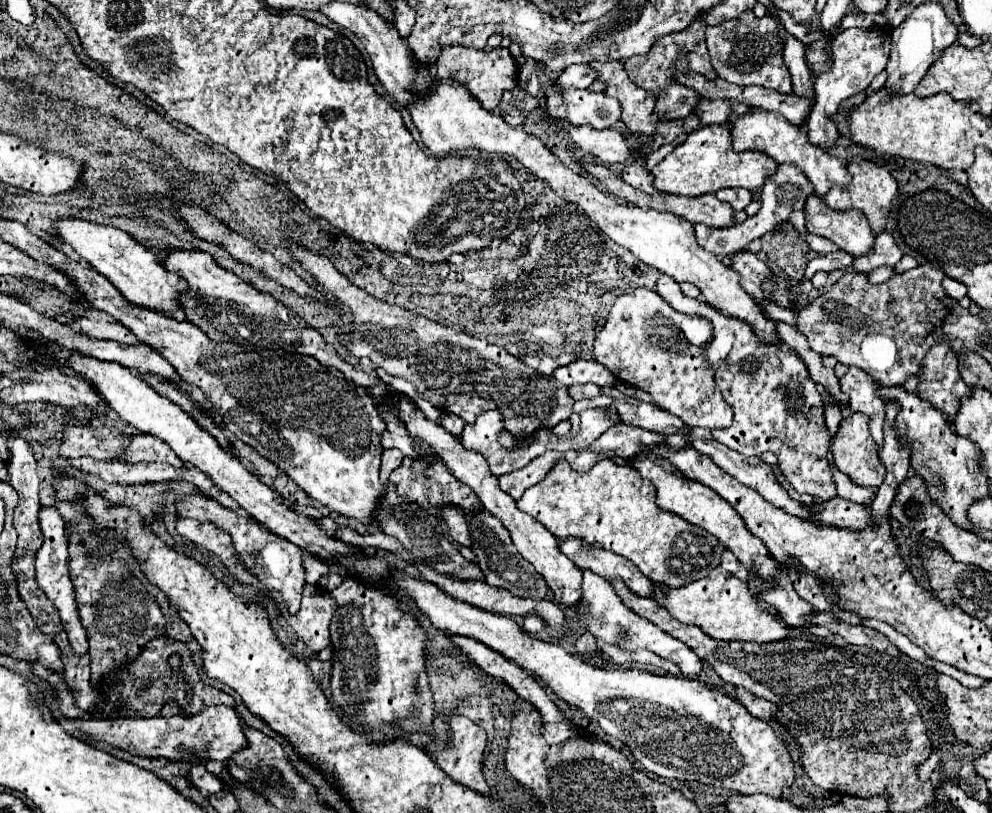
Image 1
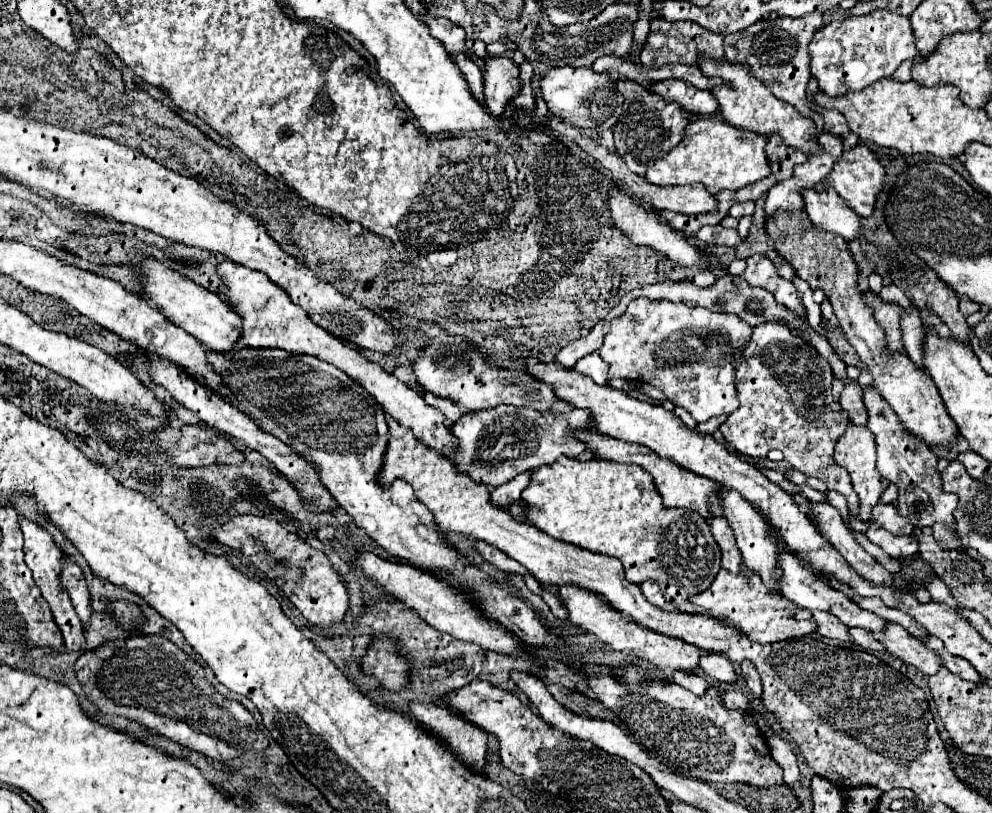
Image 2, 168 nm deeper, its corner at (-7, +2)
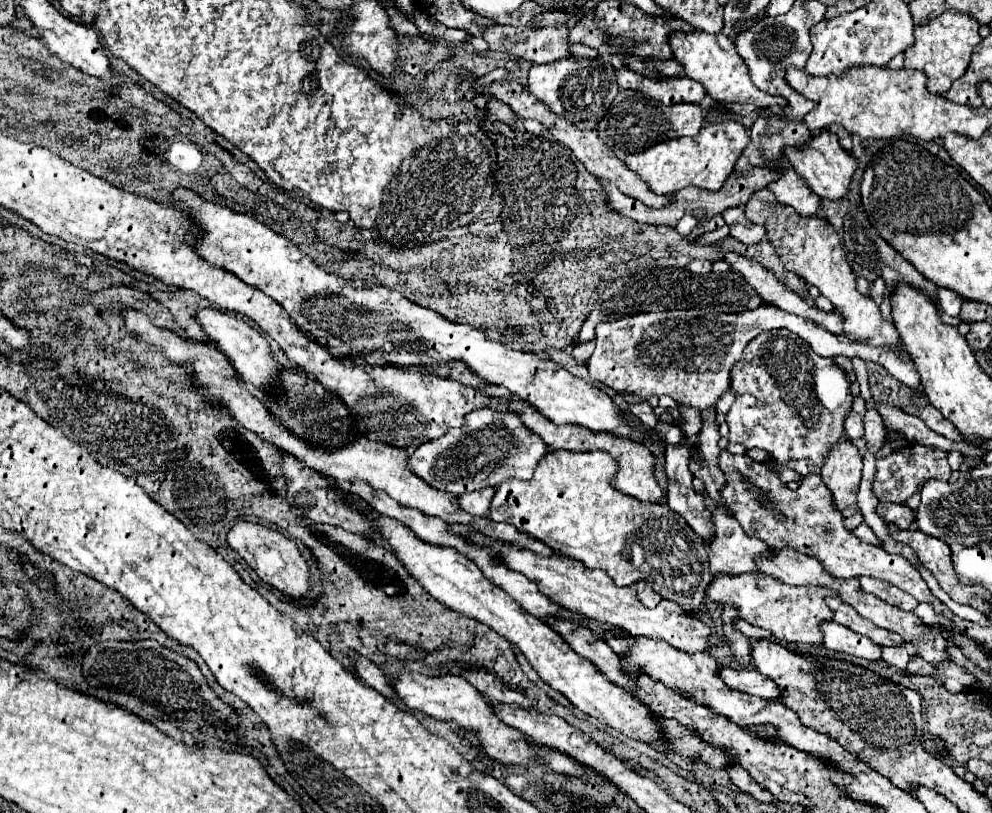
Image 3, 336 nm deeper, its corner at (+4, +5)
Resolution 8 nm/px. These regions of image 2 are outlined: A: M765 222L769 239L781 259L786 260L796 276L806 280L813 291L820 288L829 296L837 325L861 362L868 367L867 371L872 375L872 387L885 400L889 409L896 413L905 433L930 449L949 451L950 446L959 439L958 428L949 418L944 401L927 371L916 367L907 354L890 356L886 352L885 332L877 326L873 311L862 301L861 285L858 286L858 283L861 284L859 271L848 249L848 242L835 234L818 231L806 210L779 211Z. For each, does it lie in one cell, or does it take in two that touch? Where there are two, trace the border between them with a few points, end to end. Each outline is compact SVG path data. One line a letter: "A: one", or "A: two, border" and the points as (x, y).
A: one

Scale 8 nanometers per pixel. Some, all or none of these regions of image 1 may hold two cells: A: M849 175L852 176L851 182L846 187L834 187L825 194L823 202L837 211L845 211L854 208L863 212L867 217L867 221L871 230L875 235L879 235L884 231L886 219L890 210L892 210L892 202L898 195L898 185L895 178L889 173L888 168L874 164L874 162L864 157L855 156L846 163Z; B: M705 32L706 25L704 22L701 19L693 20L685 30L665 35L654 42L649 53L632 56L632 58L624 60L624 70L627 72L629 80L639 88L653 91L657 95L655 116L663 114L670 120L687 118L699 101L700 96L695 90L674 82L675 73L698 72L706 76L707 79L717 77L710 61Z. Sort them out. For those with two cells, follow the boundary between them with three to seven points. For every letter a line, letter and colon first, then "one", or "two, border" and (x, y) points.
A: one
B: one

